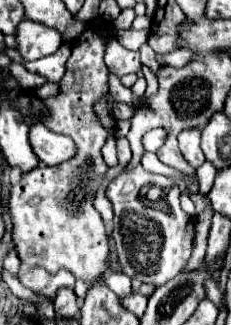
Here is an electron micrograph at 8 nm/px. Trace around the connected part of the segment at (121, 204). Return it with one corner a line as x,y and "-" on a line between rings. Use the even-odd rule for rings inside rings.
141,164
131,170
123,168
105,190
115,212
111,238
115,242
121,270
155,288
175,278
187,264
193,250
193,218
181,210
179,194
179,184
173,178
151,174
143,170

